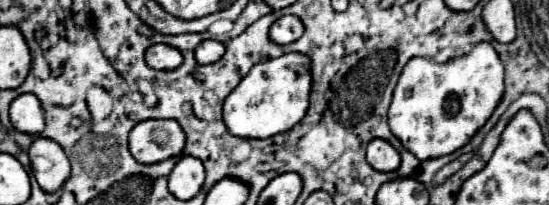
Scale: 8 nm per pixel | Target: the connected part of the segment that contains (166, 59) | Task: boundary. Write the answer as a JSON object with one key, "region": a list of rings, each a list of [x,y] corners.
{"region":[[[158,43],[146,49],[144,59],[152,69],[176,69],[182,63],[182,53],[170,45]]]}

